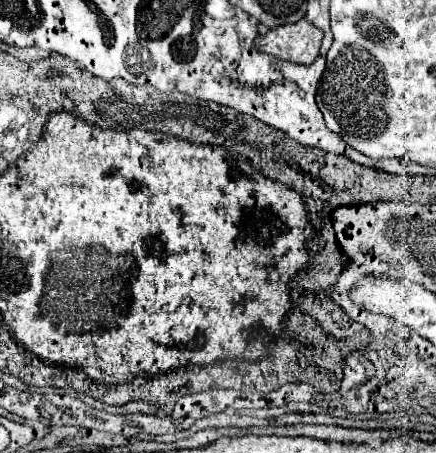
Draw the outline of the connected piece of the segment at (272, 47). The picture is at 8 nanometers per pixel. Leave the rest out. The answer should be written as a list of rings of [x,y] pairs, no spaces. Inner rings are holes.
[[[300,19],[298,23],[280,25],[262,37],[256,37],[254,47],[282,61],[310,65],[318,57],[322,35],[324,33],[318,27]]]

